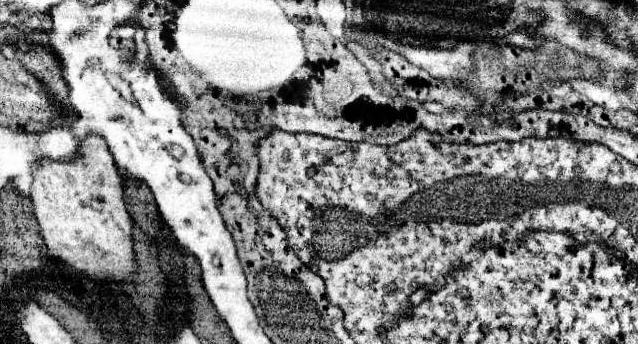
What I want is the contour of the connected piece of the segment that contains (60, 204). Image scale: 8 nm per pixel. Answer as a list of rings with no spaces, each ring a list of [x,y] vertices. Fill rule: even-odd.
[[[87,135],[79,145],[79,157],[71,161],[53,161],[47,157],[37,159],[33,169],[33,183],[31,183],[31,203],[39,223],[41,237],[45,239],[45,245],[49,247],[49,253],[53,257],[61,259],[63,263],[71,265],[73,269],[79,269],[81,273],[93,279],[125,281],[125,277],[131,271],[135,271],[131,217],[123,201],[121,175],[101,135]]]

